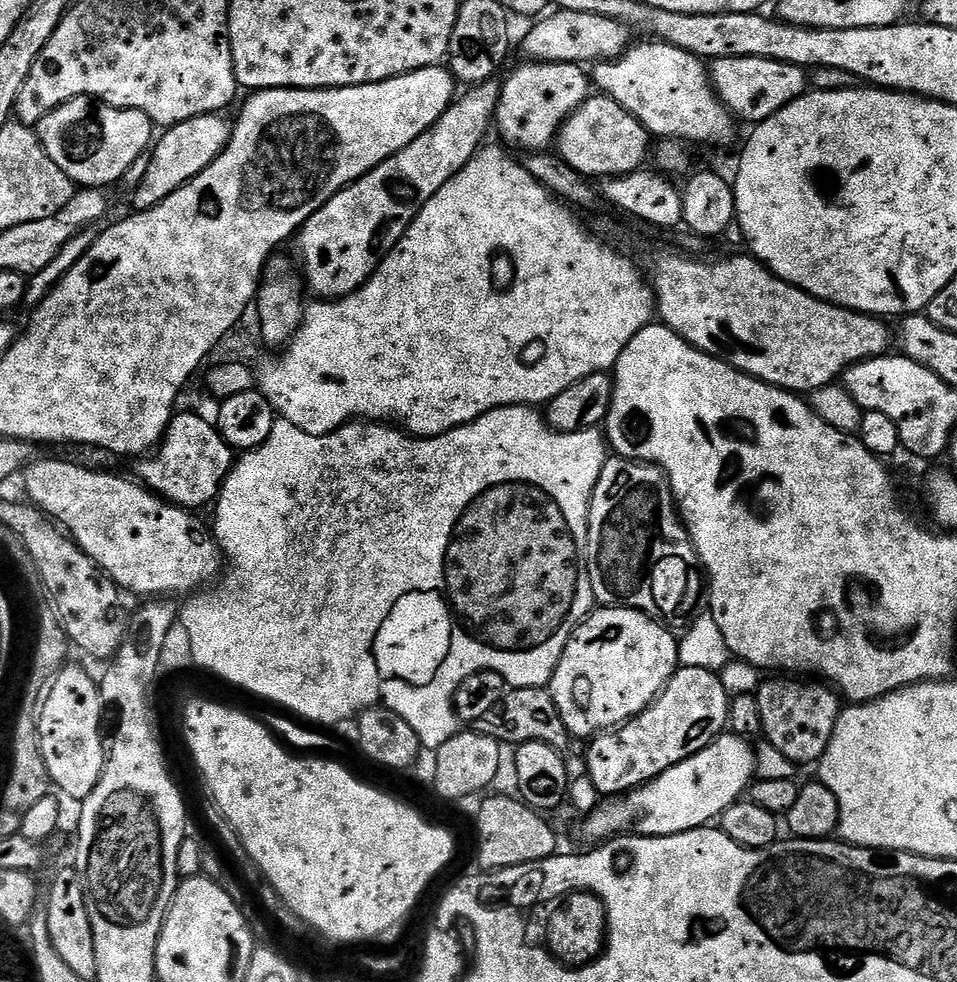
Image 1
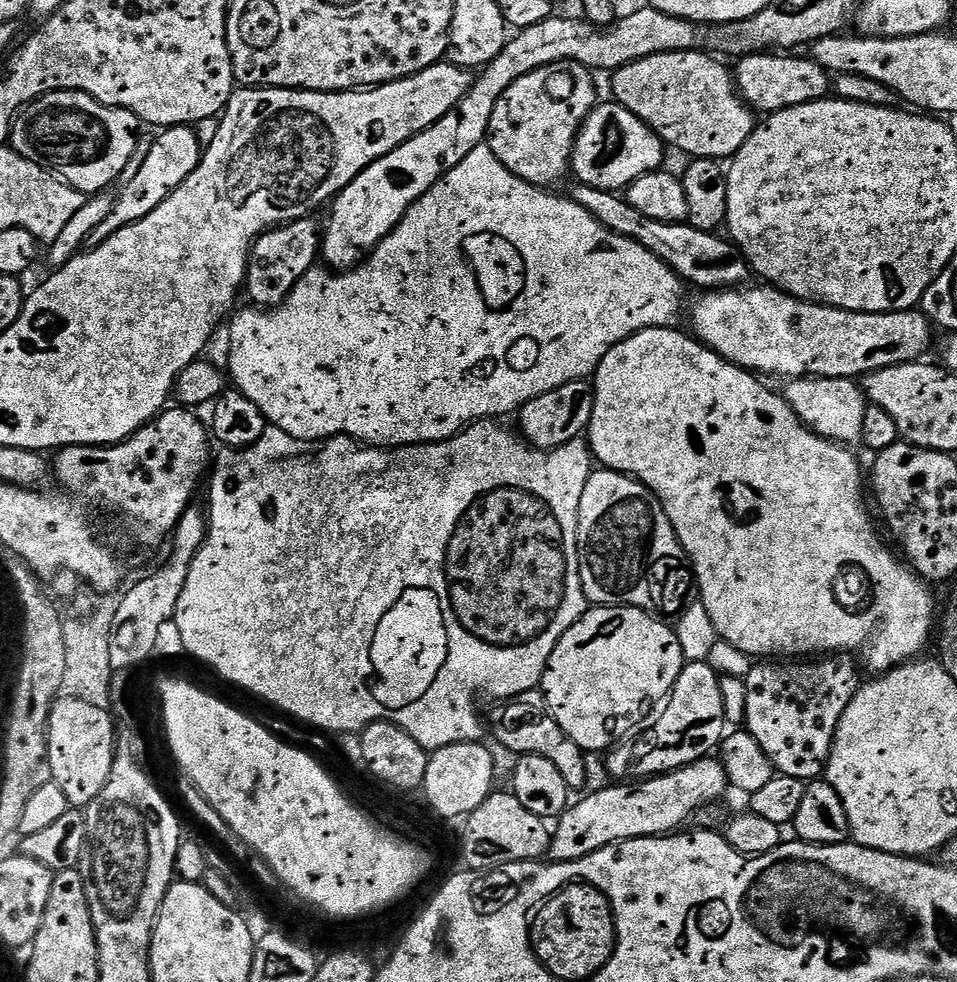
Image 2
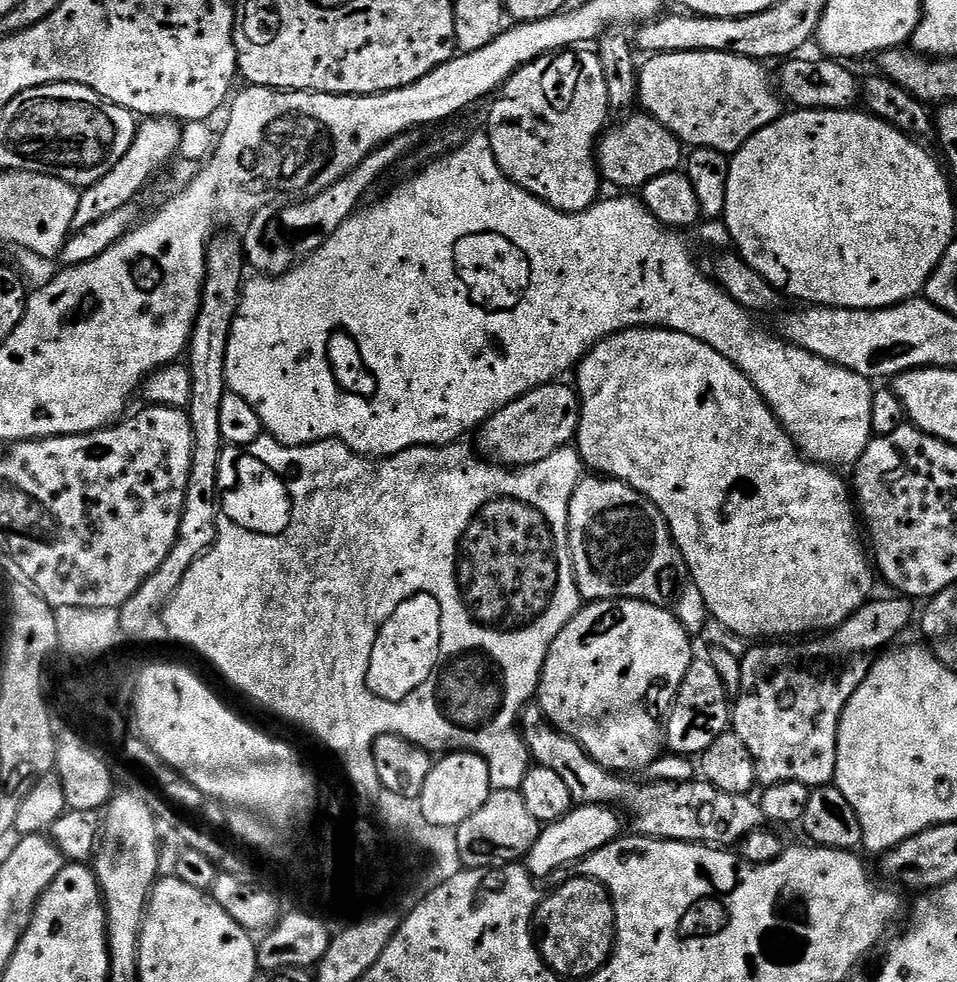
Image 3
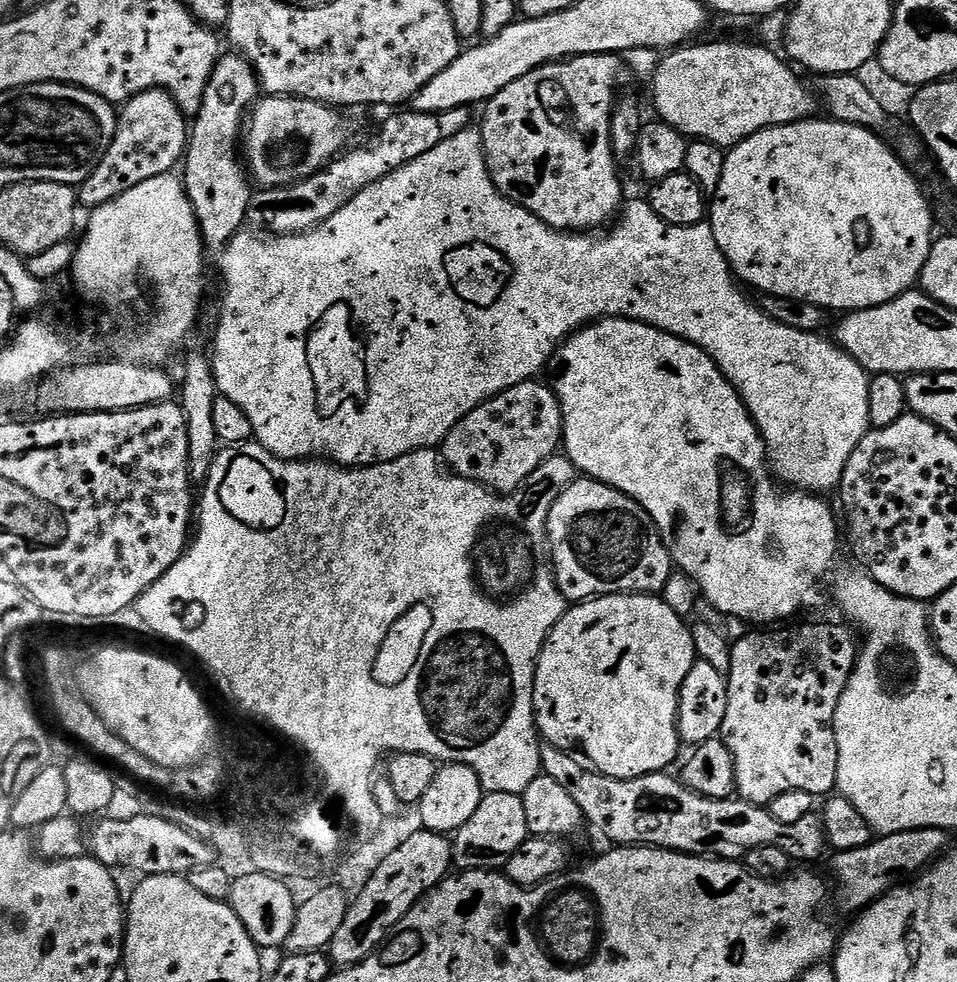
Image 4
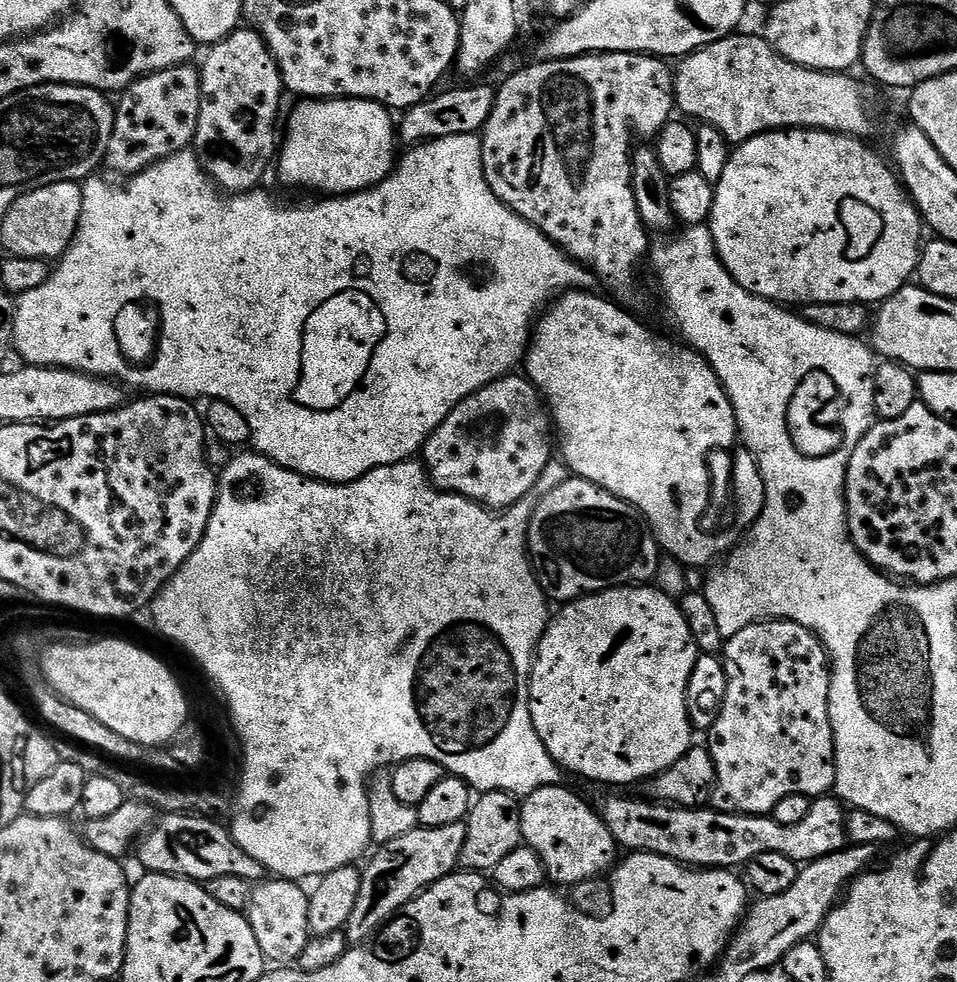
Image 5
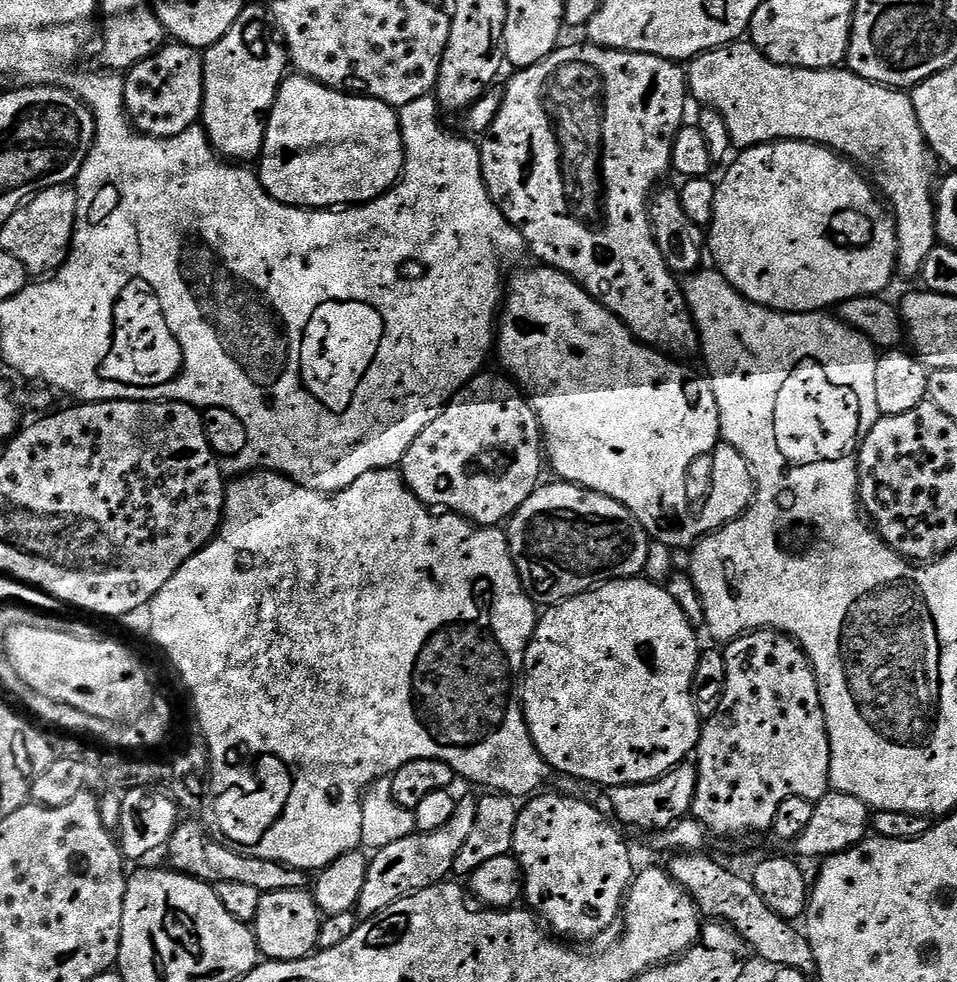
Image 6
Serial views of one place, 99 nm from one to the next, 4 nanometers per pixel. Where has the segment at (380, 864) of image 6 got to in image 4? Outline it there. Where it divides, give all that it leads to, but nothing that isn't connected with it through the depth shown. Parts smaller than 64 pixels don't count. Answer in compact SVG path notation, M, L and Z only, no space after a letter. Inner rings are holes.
M420 831L398 846L374 871L362 894L353 904L338 926L330 945L330 959L336 966L360 964L387 941L390 930L410 909L423 901L453 871L452 840L438 832Z

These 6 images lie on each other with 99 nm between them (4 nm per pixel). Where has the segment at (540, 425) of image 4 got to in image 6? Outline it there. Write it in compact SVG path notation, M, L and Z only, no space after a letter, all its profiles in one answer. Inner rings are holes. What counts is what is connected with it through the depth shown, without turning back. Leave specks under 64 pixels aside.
M488 370L481 372L479 376L475 376L465 388L461 388L452 397L452 401L442 409L438 414L438 418L434 418L434 422L430 422L430 426L426 426L426 430L422 430L422 434L418 434L418 438L414 438L414 442L410 442L410 450L406 450L406 454L400 459L398 465L398 471L404 477L405 482L407 482L408 489L421 502L433 510L443 510L448 514L462 516L477 526L500 526L511 520L513 514L522 506L522 502L526 502L526 498L530 498L530 494L534 494L537 488L540 487L542 483L540 467L545 467L546 464L545 457L542 455L540 420L536 416L531 403L521 395L517 385L511 379L508 379L509 381L503 380L500 376L491 376L490 372Z

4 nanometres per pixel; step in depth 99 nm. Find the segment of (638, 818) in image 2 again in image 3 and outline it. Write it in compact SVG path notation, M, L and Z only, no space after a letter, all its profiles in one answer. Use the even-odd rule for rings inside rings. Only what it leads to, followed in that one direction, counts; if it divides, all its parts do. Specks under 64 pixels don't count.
M581 804L573 807L561 820L541 827L538 842L529 850L526 857L528 873L537 878L551 878L557 872L573 864L579 864L588 856L593 856L613 840L620 839L620 816L621 813L617 809L602 804Z

